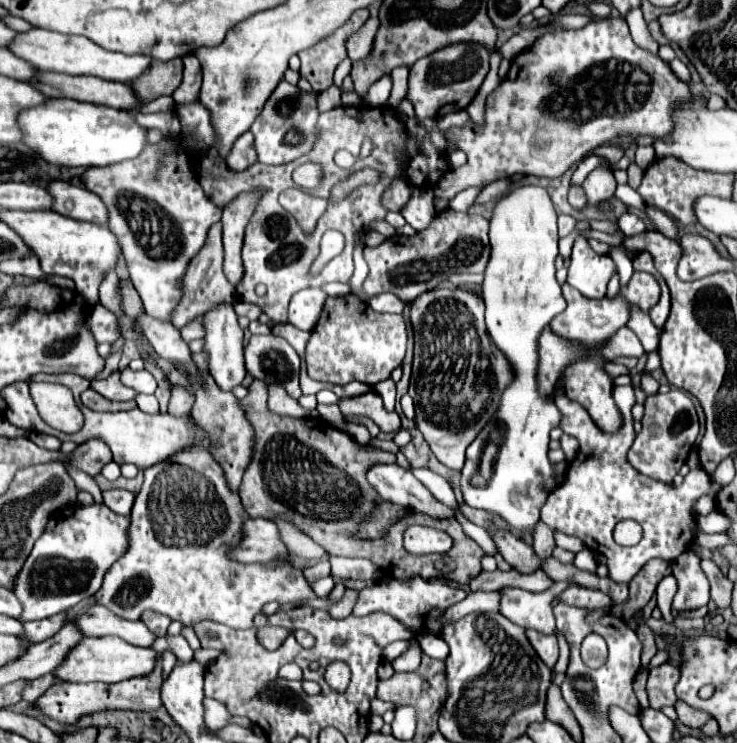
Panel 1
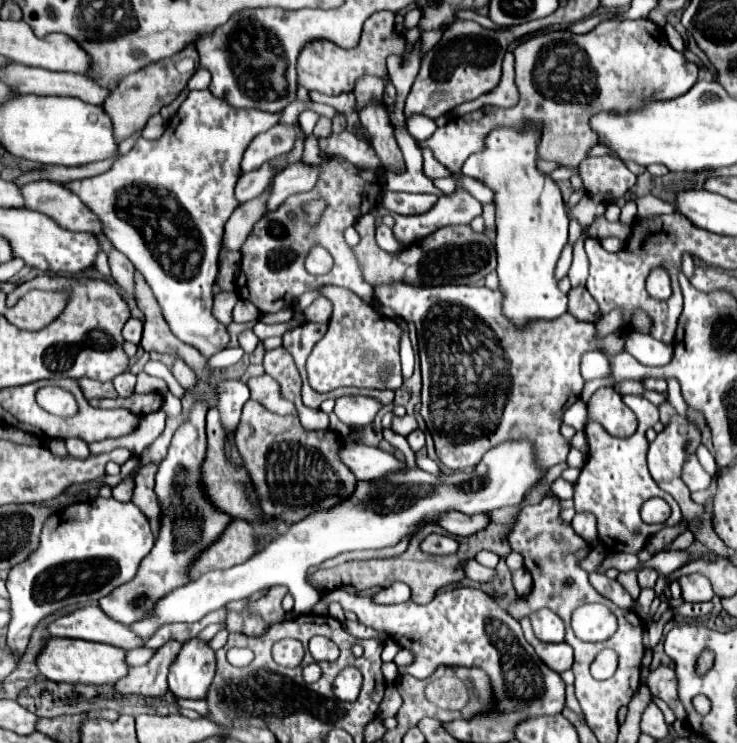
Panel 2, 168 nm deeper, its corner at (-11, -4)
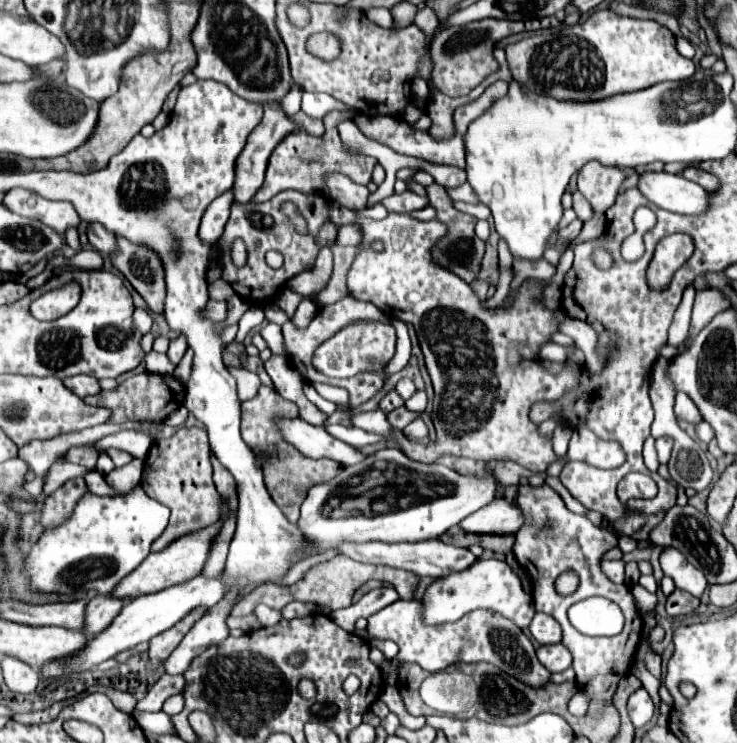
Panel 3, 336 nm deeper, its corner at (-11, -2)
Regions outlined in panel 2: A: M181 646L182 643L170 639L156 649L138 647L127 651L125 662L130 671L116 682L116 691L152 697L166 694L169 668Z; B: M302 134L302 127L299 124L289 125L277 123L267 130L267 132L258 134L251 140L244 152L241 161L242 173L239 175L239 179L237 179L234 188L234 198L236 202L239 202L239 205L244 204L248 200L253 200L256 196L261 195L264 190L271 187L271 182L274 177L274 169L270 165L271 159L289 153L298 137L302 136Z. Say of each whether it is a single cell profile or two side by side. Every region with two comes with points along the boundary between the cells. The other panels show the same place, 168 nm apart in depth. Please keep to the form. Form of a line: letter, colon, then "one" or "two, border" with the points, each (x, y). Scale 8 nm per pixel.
A: two, border (155, 649), (145, 663), (130, 668)
B: two, border (269, 162), (266, 161), (256, 169), (242, 173)

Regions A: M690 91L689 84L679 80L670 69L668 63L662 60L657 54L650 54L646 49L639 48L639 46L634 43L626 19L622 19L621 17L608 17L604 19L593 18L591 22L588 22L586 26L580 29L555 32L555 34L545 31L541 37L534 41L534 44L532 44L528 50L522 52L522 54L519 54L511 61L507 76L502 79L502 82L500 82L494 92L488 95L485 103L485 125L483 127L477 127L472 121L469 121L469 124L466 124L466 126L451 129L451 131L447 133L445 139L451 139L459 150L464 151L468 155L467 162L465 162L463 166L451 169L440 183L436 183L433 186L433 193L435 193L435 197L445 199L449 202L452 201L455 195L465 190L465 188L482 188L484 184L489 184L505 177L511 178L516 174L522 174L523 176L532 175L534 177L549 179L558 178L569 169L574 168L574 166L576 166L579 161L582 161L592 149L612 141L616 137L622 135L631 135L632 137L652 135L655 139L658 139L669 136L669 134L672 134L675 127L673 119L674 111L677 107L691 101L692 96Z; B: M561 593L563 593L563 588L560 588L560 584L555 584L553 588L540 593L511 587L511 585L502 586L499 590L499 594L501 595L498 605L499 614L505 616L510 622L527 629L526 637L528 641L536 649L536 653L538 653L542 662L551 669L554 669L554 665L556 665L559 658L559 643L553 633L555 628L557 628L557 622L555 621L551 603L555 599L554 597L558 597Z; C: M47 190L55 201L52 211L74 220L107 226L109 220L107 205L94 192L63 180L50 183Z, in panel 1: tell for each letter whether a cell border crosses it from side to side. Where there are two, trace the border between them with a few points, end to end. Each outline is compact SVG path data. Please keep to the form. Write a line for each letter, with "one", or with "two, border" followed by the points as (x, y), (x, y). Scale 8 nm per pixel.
A: one
B: two, border (527, 629), (533, 628), (544, 633), (552, 633)
C: one

